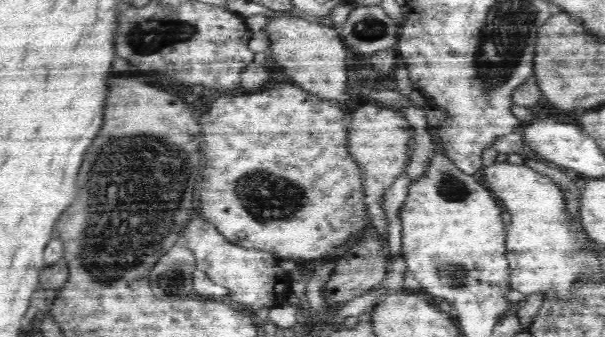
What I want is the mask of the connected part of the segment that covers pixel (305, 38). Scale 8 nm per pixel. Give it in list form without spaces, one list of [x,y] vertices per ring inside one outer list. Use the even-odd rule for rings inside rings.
[[[271,17],[267,33],[271,39],[271,55],[275,57],[275,63],[294,80],[296,86],[313,95],[323,93],[323,99],[345,103],[351,99],[345,92],[345,87],[350,83],[350,74],[345,63],[346,48],[340,39],[338,27],[315,25],[299,17]]]

